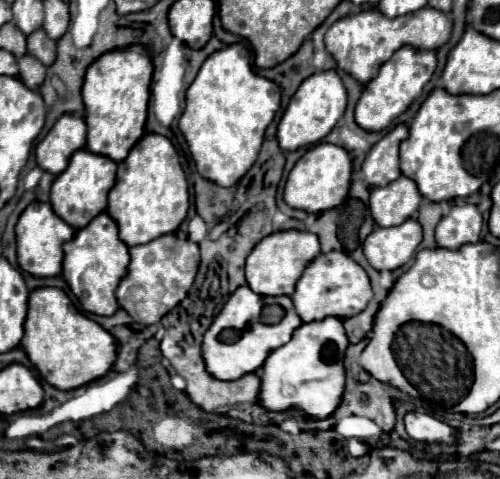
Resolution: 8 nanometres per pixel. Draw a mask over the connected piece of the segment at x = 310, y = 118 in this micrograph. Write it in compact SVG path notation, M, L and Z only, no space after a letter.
M324 70L324 72L312 74L310 78L306 78L300 84L300 88L292 96L292 100L278 124L276 138L278 138L280 148L284 152L294 152L302 146L314 146L326 134L330 134L330 130L342 118L344 110L346 110L346 90L344 90L342 80L336 74L336 70Z

